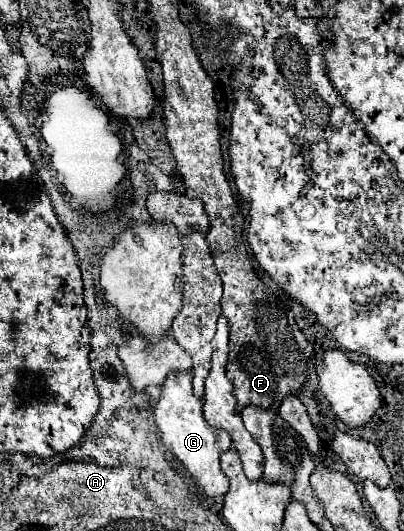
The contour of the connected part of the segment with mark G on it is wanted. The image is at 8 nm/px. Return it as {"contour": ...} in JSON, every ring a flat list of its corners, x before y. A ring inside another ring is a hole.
{"contour":[[171,372,163,384,161,400,155,406,155,422,161,430,161,438,165,446,183,462,185,470,195,478,197,488,203,496,223,496,227,492,229,480,221,472,219,454,231,448,231,436,223,430,211,428,211,424,203,416,203,402,193,394,191,372]]}

